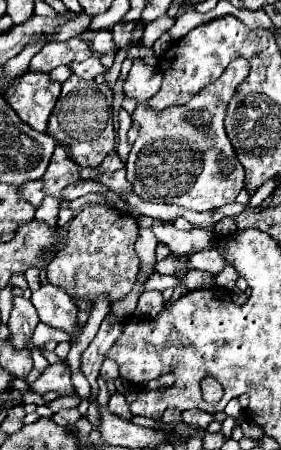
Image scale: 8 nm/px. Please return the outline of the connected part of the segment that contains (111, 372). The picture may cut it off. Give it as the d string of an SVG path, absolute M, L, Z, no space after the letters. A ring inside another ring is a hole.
M105 359L103 365L101 365L101 377L103 377L105 381L109 381L109 379L115 381L115 379L119 377L119 373L117 373L117 363L111 361L111 359Z

